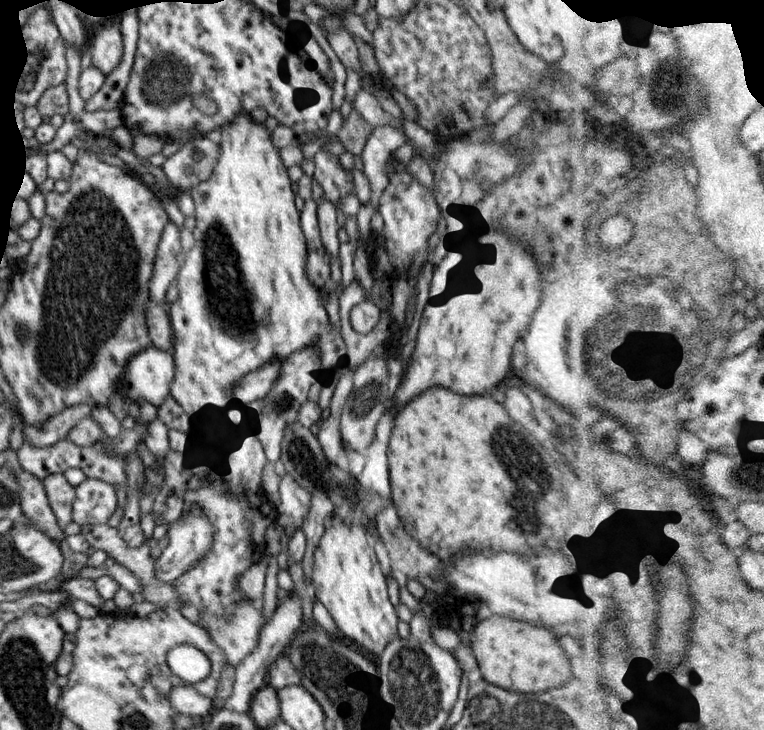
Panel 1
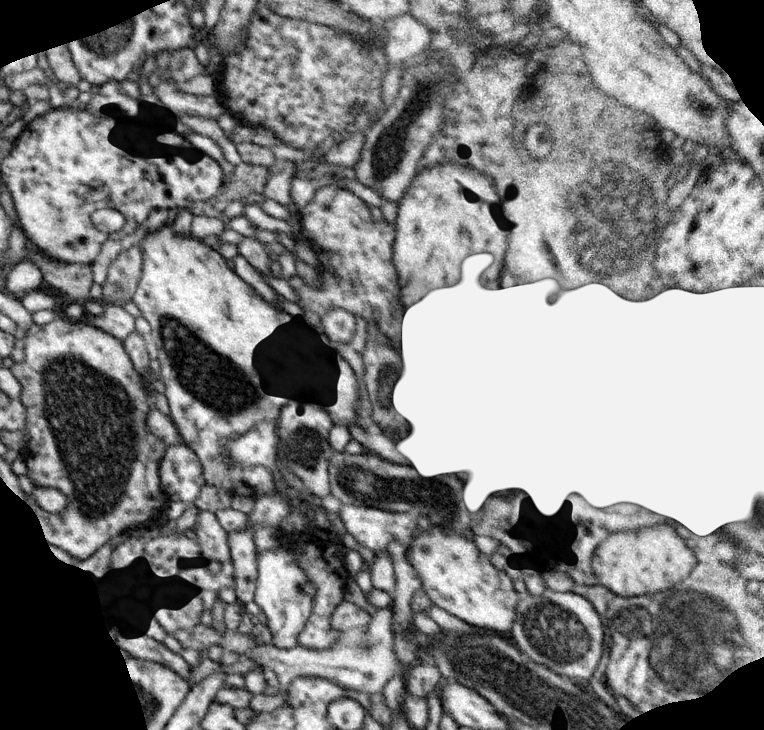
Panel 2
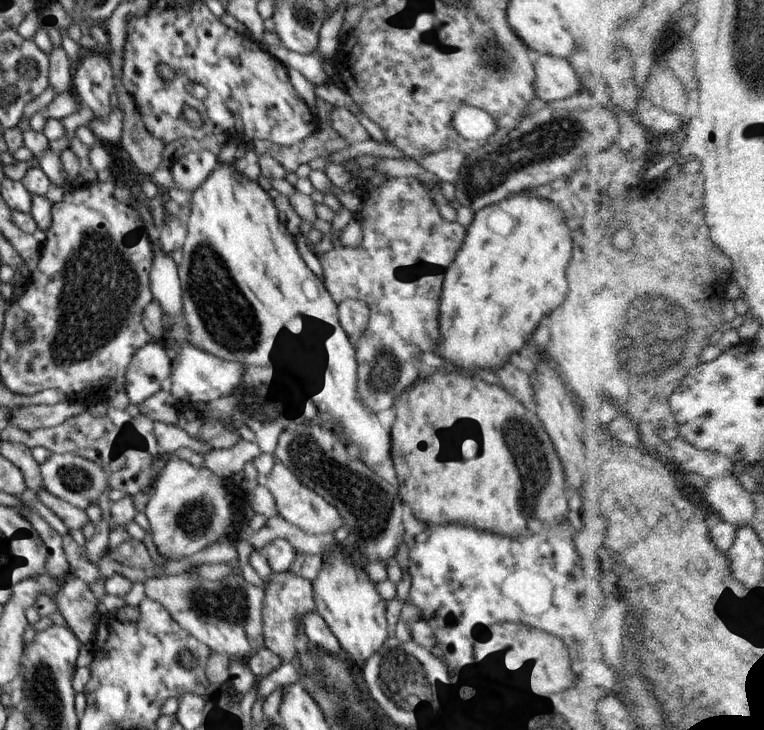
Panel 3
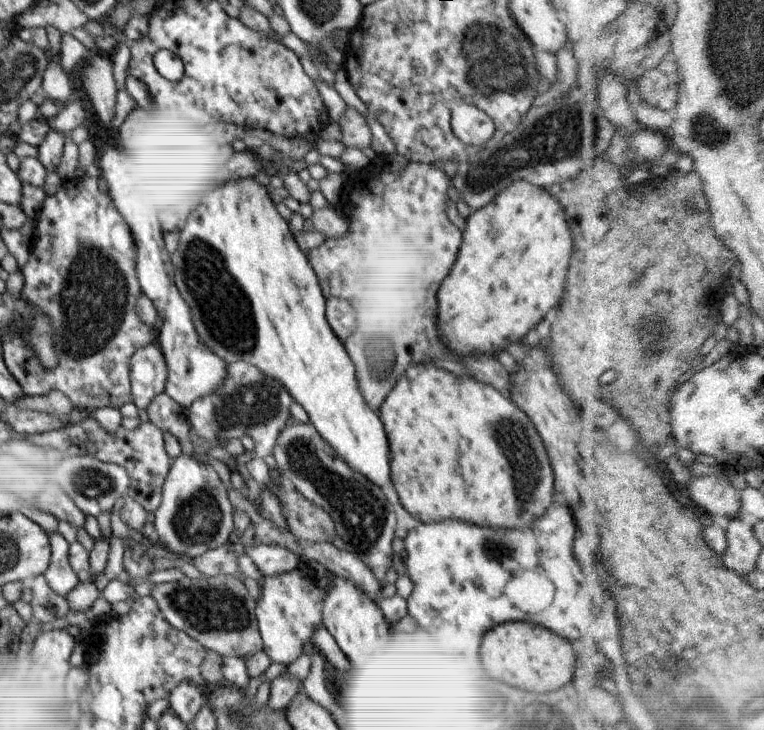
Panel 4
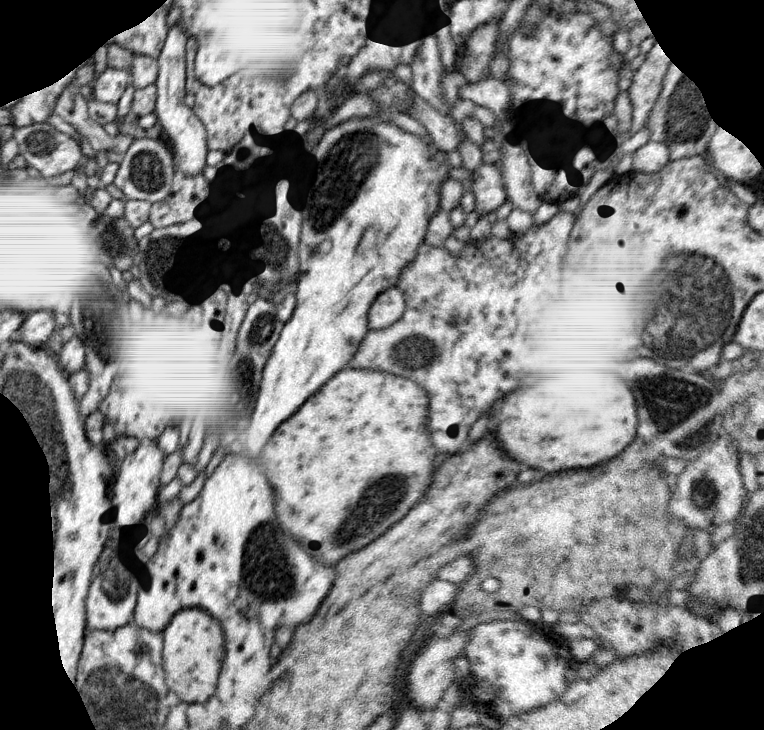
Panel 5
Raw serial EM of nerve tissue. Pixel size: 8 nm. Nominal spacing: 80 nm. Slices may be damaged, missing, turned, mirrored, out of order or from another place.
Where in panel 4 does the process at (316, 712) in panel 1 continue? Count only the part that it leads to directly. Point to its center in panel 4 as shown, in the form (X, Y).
(315, 728)

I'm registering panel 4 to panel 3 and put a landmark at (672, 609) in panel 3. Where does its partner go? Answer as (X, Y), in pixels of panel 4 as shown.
(668, 603)

